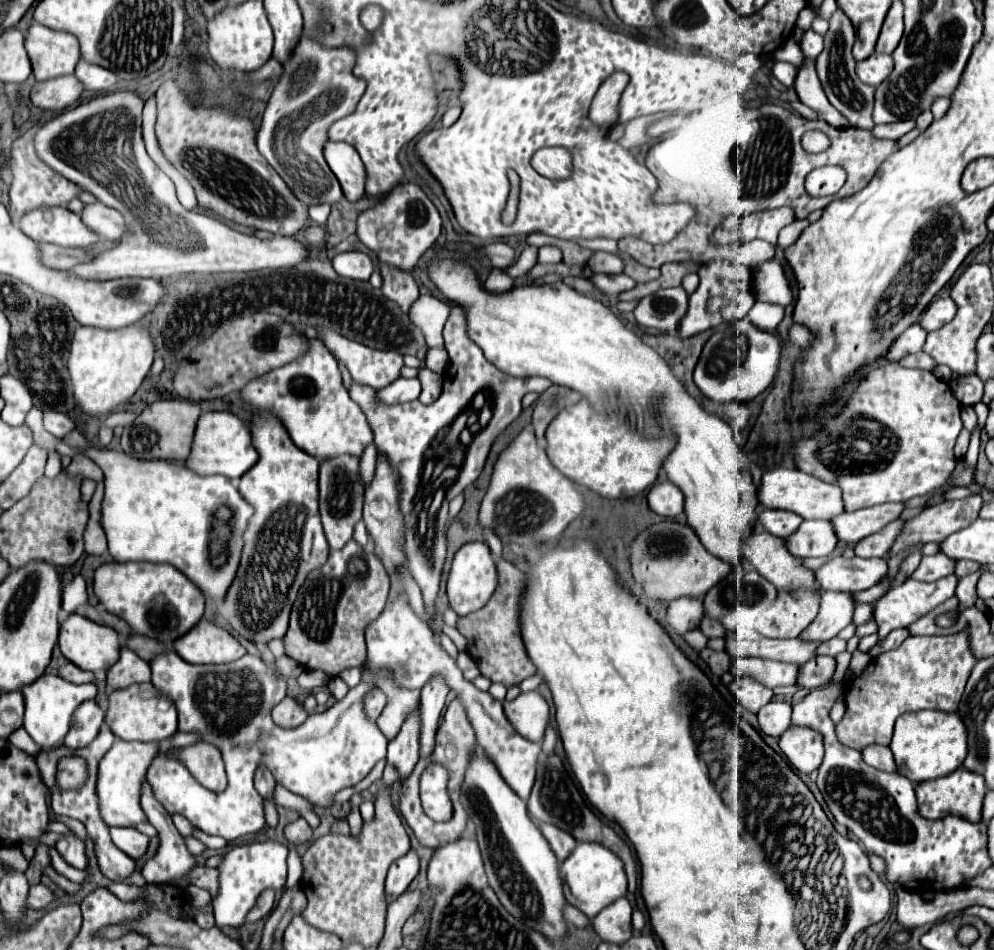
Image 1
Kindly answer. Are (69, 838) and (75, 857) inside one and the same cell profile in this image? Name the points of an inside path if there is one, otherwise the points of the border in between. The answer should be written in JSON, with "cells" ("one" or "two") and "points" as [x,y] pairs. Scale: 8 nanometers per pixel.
{"cells":"one","points":[[72,844]]}

